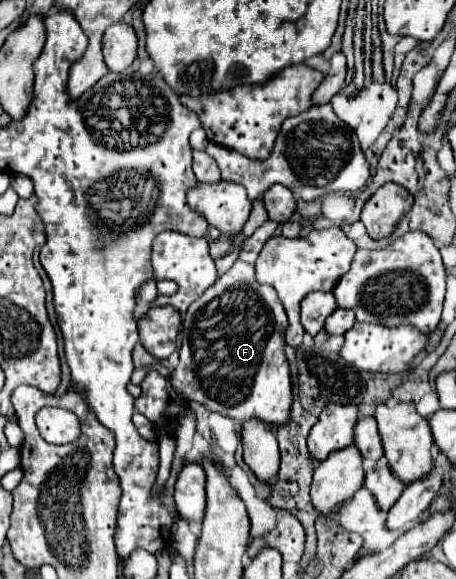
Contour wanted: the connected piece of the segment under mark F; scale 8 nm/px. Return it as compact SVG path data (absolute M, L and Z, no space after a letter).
M235 261L233 267L219 277L219 281L207 289L197 301L193 301L185 313L183 321L183 343L179 349L179 365L171 373L171 385L185 401L195 401L205 405L209 411L231 417L239 423L257 419L261 423L281 427L289 423L293 391L291 391L291 371L285 357L283 329L287 327L287 317L283 305L269 285L259 285L255 281L255 267L243 261Z

